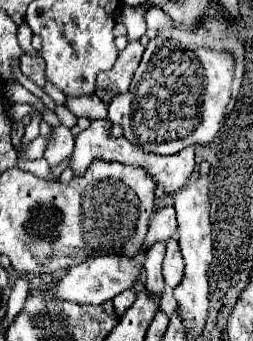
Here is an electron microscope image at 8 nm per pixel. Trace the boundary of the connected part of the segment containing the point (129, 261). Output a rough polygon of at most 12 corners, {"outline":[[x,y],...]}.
{"outline":[[144,245],[86,259],[58,279],[50,297],[106,303],[140,279]]}

